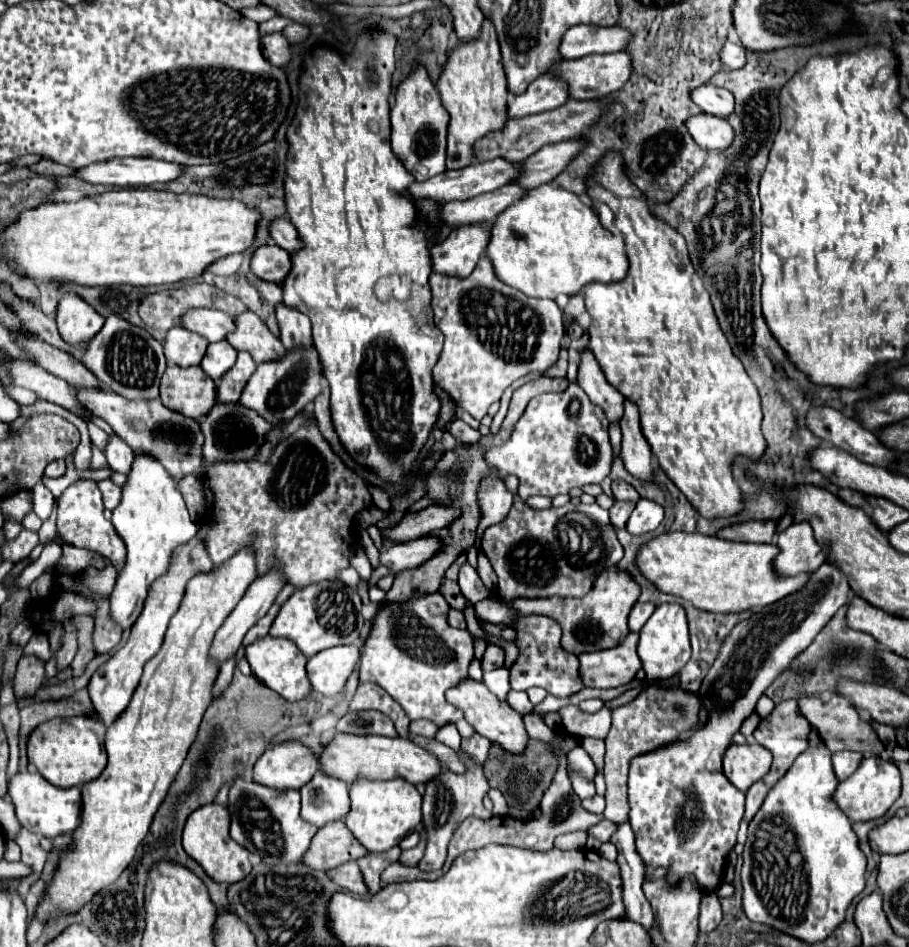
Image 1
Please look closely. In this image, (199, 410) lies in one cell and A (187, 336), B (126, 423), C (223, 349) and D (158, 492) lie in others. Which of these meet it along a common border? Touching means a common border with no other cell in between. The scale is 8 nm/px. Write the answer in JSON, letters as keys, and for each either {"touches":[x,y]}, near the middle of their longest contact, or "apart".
{"A":{"touches":[183,366]},"B":{"touches":[177,412]},"C":{"touches":[208,375]},"D":"apart"}

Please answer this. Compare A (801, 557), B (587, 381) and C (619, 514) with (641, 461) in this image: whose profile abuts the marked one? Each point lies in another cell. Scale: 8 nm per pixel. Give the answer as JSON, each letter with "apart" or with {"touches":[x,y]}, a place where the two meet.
{"A":"apart","B":{"touches":[623,411]},"C":"apart"}

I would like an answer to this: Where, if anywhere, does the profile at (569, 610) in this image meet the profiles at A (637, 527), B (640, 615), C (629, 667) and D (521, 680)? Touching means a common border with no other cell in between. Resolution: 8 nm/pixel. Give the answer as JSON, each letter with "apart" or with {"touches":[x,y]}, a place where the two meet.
{"A":"apart","B":{"touches":[629,615]},"C":{"touches":[606,648]},"D":{"touches":[557,624]}}

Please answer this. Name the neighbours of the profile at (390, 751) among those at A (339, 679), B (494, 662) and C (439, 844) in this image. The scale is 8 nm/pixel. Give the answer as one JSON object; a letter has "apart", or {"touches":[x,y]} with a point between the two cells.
{"A":"apart","B":"apart","C":{"touches":[435,777]}}

